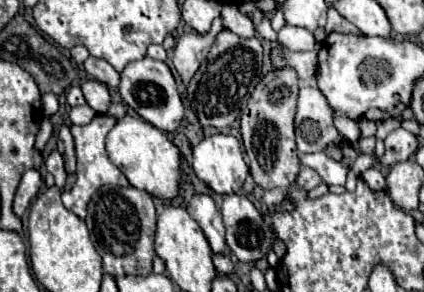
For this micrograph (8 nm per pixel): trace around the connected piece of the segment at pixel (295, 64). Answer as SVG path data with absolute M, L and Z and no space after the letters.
M319 48L311 50L311 52L291 52L291 50L285 50L287 62L289 62L291 68L297 70L299 80L305 80L305 82L313 80L315 68L317 67L317 52L319 52Z

